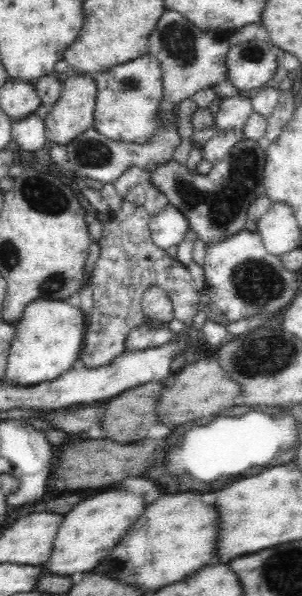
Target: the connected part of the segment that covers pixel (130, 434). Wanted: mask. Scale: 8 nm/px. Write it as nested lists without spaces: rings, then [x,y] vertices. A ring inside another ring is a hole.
[[[148,381],[140,383],[136,387],[126,389],[113,397],[109,403],[103,406],[103,433],[106,438],[122,444],[131,444],[138,439],[144,439],[148,430],[159,423],[158,414],[156,414],[156,404],[160,397],[164,383],[162,381]]]

